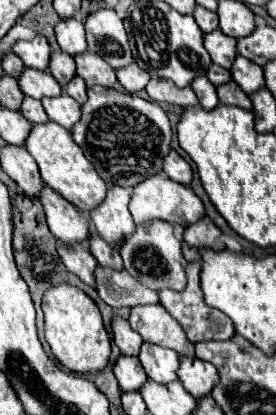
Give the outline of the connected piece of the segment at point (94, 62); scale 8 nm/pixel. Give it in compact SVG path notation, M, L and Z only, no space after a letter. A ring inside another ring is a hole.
M87 52L87 54L75 56L75 62L77 62L77 76L81 76L89 88L91 86L105 86L105 88L115 86L117 82L115 70L101 56Z

